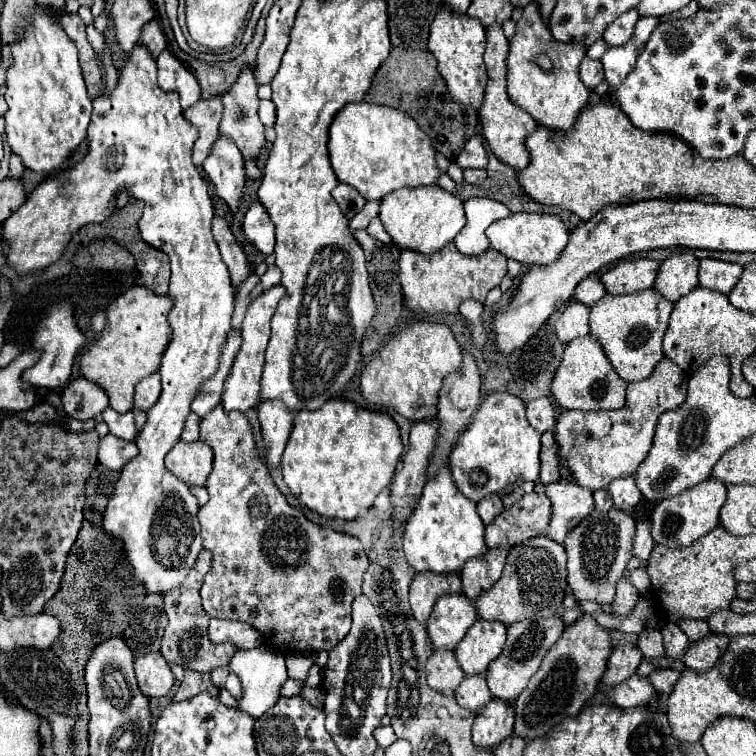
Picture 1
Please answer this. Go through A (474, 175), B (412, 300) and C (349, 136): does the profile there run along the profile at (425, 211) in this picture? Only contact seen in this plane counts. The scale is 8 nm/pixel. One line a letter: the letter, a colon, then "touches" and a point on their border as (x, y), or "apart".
A: apart
B: touches (424, 252)
C: touches (408, 186)

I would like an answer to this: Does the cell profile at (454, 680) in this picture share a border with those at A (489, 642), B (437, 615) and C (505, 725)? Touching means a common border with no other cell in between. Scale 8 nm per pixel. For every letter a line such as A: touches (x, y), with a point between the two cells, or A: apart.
A: touches (458, 663)
B: touches (443, 649)
C: apart

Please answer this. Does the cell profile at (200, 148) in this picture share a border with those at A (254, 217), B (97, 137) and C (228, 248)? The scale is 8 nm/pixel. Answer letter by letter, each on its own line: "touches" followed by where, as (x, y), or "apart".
A: apart
B: touches (195, 139)
C: apart

